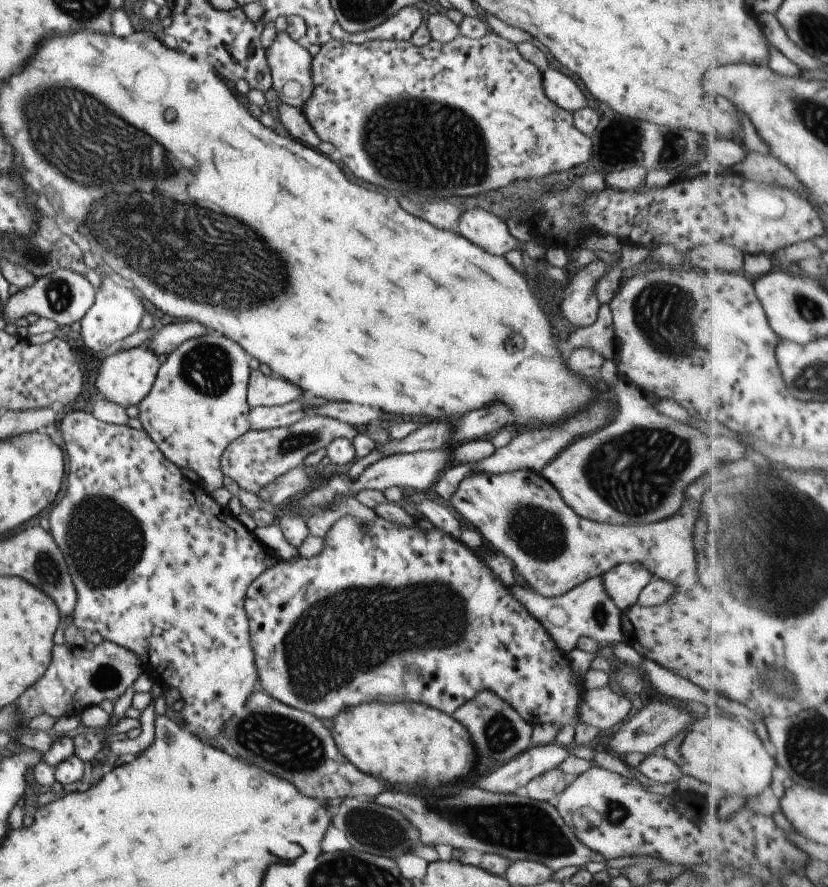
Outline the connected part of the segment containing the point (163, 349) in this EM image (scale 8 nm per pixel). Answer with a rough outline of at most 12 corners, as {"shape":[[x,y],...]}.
{"shape":[[197,321],[168,323],[143,345],[168,355],[183,341],[202,337]]}

